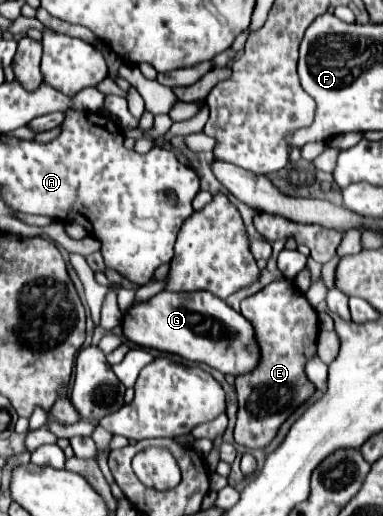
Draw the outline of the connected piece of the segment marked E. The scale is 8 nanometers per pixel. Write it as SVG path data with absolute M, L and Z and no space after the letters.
M277 279L259 293L243 299L241 315L249 319L255 329L261 359L249 375L235 377L239 397L235 443L247 449L265 449L285 419L315 393L313 383L309 383L305 375L305 363L317 353L319 315L305 295L285 279Z

